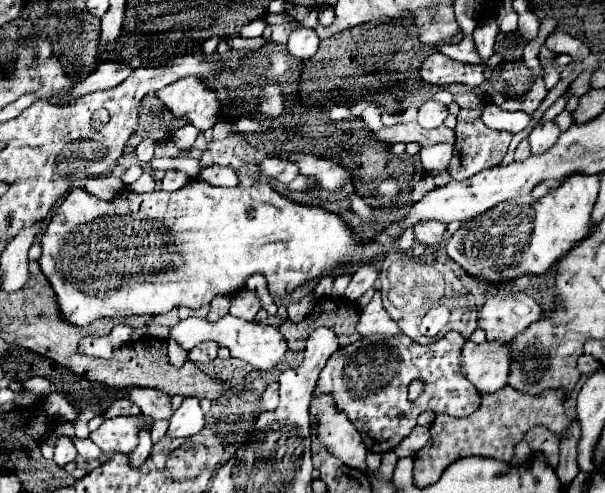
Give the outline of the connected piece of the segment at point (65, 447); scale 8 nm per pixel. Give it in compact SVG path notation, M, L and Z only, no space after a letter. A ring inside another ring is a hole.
M59 438L57 440L57 446L55 446L55 464L59 466L59 468L63 468L65 464L69 464L69 462L73 462L77 458L77 450L75 450L75 446L73 446L73 442L69 440L69 438Z

